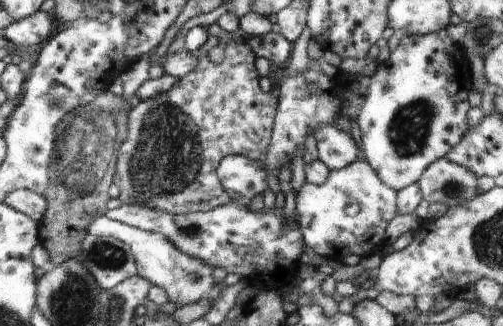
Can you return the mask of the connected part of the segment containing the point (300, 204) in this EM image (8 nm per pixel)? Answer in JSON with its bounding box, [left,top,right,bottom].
[295,157,398,263]

